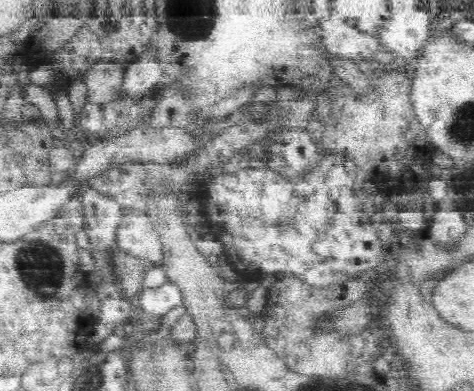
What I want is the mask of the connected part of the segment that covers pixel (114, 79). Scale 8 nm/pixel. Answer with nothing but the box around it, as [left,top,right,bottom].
[82,62,125,104]

